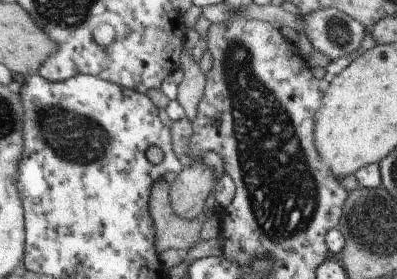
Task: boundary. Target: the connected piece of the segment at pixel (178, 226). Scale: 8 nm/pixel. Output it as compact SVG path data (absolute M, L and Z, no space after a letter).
M162 178L153 186L148 201L149 213L156 229L155 248L159 253L174 248L184 256L184 253L200 241L203 221L216 212L209 210L202 217L193 219L179 217L171 207L169 190L170 184Z

